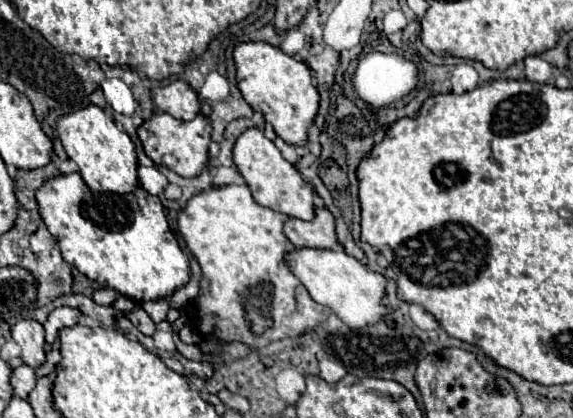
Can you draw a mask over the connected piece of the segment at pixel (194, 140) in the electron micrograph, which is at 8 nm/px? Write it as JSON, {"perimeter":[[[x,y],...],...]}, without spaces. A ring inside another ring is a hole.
{"perimeter":[[[153,113],[143,125],[137,129],[137,135],[141,139],[143,151],[149,159],[155,161],[155,165],[163,163],[165,155],[175,157],[175,165],[167,165],[171,171],[175,171],[181,177],[195,177],[203,171],[207,161],[207,147],[211,141],[211,125],[205,115],[197,115],[193,121],[181,121],[167,113]]]}

